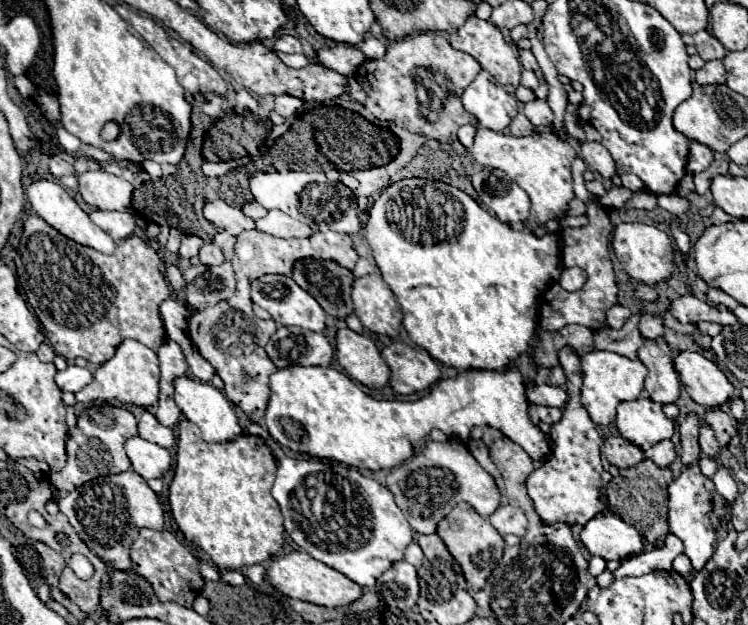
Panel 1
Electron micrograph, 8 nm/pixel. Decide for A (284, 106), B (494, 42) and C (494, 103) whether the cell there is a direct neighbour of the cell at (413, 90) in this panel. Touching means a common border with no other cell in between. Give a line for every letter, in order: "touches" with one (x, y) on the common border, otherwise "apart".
A: apart
B: touches (463, 51)
C: touches (463, 104)

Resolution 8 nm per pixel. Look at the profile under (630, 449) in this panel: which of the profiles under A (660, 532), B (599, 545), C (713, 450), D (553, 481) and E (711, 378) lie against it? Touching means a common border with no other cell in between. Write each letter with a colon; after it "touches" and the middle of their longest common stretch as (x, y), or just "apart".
A: touches (632, 466)
B: apart
C: apart
D: touches (602, 443)
E: apart

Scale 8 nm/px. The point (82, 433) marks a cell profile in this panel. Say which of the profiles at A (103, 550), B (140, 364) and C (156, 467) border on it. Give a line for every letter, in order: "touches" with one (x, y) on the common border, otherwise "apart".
A: touches (98, 477)
B: touches (101, 404)
C: touches (125, 450)

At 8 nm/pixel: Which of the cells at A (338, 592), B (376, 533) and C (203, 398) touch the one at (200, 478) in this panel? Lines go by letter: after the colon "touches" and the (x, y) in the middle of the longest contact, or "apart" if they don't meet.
A: touches (274, 556)
B: touches (275, 499)
C: touches (205, 439)

